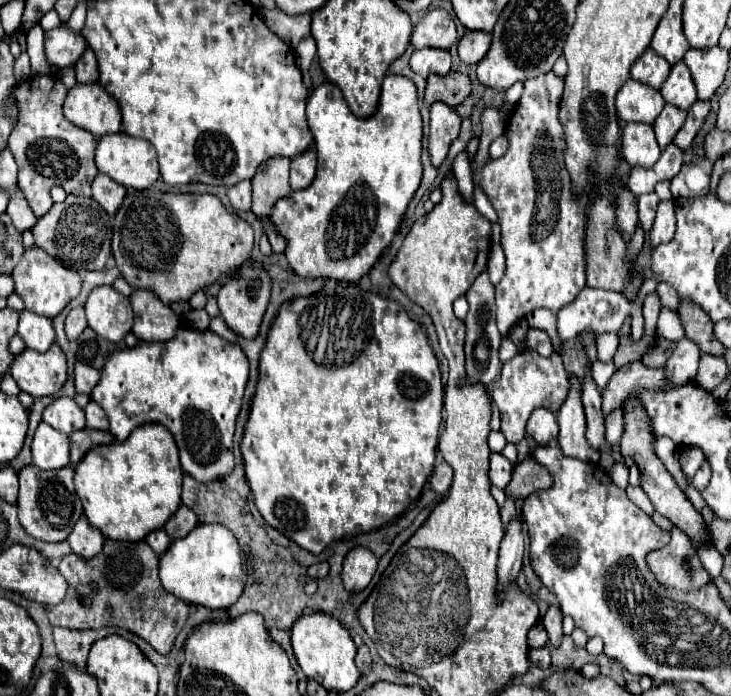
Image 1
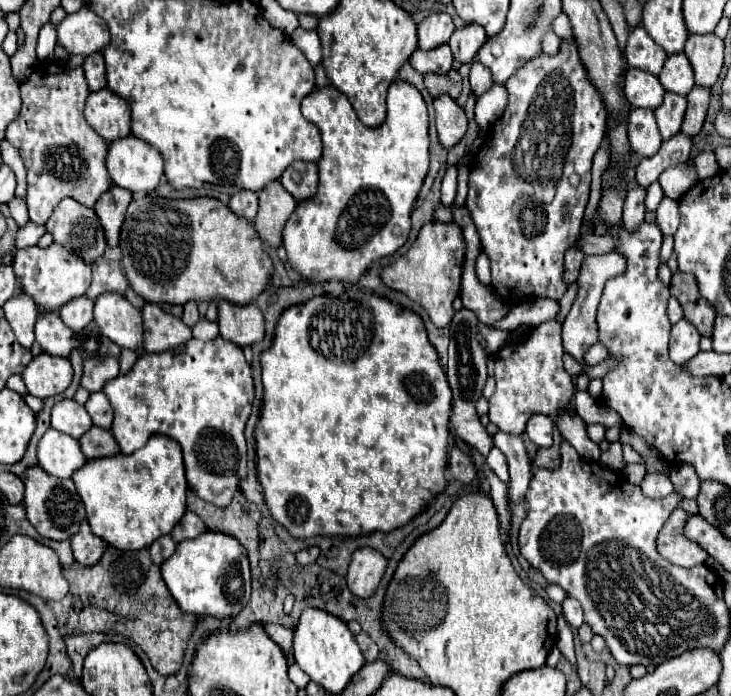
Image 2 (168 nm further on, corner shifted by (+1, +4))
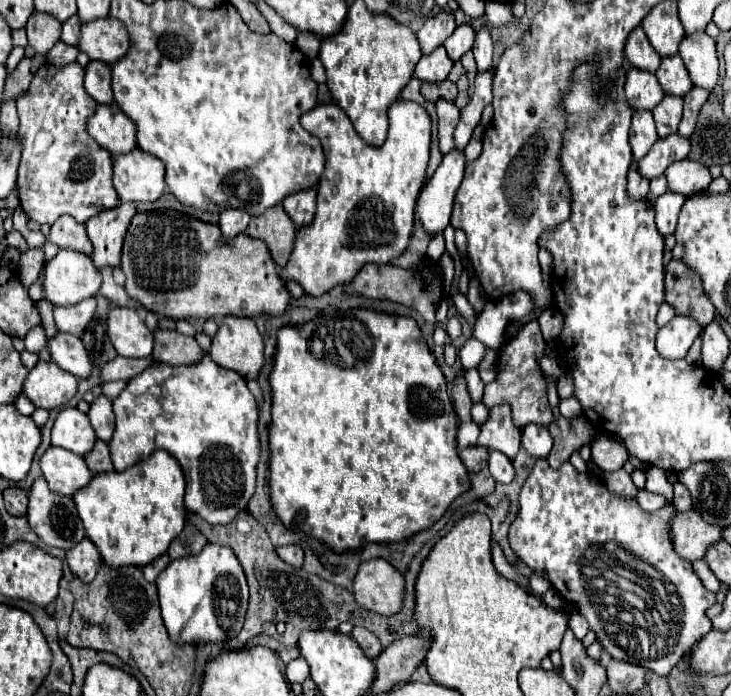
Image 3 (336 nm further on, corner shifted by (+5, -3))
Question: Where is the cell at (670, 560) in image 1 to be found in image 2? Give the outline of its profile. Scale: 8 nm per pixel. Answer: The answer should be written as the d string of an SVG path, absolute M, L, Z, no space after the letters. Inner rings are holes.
M676 508L664 528L658 534L658 552L674 566L692 568L698 564L704 564L708 554L704 554L702 548L698 548L694 542L686 540L684 536L684 522L688 518L688 512Z

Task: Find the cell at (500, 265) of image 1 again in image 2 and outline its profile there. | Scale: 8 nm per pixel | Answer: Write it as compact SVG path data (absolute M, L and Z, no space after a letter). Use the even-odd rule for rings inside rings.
M480 254L476 258L476 274L478 274L478 280L488 286L490 284L490 260L486 258L486 254Z

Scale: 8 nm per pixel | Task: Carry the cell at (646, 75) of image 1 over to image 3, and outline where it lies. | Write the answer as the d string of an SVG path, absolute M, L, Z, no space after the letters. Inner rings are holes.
M636 27L628 39L626 39L626 47L624 47L624 57L632 63L632 67L642 69L642 71L650 71L654 73L660 65L660 59L656 49L650 45L646 33L642 27Z

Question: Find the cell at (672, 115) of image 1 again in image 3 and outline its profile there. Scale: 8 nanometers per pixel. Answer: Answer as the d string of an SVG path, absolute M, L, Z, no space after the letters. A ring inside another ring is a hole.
M666 95L662 99L662 103L658 103L652 109L652 113L654 113L658 135L668 137L668 135L676 133L676 129L678 129L678 123L680 123L680 117L682 117L682 99Z

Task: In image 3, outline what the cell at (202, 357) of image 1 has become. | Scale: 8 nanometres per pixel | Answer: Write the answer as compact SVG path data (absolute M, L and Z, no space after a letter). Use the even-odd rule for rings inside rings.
M208 355L192 367L170 367L170 365L164 365L164 363L154 363L152 367L144 369L138 377L130 379L126 389L112 403L114 403L114 413L116 413L116 431L114 431L114 437L108 445L110 445L110 455L112 455L112 463L114 463L116 471L124 471L130 465L136 465L138 461L150 457L150 453L154 453L156 449L164 449L164 451L168 451L170 455L176 457L176 461L180 463L180 467L184 471L184 477L186 477L186 509L190 513L202 517L204 521L208 521L212 525L226 525L226 523L234 521L234 517L238 513L246 511L248 501L250 501L250 497L254 495L254 489L256 489L256 467L258 467L258 459L260 459L260 437L258 437L258 405L256 405L254 395L246 387L246 379L242 375L238 375L230 369L222 369Z

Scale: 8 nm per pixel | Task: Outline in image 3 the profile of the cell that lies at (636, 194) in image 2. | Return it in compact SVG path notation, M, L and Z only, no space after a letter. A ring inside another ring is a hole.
M632 165L630 173L628 173L628 193L630 193L630 197L634 197L634 199L646 199L646 195L648 195L648 183L650 183L650 179L648 177L640 177L636 165Z

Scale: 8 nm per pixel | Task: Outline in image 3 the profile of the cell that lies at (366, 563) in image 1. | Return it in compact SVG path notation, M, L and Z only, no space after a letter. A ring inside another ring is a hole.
M386 559L364 561L354 579L356 601L378 615L394 615L404 603L404 575Z

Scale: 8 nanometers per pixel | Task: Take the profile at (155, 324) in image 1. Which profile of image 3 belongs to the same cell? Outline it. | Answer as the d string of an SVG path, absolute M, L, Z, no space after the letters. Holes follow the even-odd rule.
M154 331L154 359L166 365L194 365L208 351L204 351L194 337L178 331Z

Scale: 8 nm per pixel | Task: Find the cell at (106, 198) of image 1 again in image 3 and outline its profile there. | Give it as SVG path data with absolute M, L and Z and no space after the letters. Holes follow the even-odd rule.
M120 203L114 209L104 209L86 223L88 237L94 245L92 259L98 269L118 267L126 229L136 215L134 203Z

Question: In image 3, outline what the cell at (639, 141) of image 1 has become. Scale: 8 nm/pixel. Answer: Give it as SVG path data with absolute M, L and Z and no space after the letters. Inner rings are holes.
M634 111L628 139L630 139L630 145L632 145L634 161L640 161L658 139L656 125L654 125L650 111Z

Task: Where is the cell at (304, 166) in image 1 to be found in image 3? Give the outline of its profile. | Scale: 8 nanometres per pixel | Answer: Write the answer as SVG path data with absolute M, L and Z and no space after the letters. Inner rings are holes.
M306 189L306 191L298 191L294 195L288 195L282 201L284 211L288 213L288 217L294 221L296 229L308 225L314 217L316 211L316 191L314 189Z

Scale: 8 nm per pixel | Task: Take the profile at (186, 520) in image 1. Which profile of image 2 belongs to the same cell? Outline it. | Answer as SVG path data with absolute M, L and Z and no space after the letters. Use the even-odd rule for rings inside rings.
M186 510L186 514L182 516L182 520L170 532L170 536L174 538L174 542L182 542L186 538L196 538L204 530L206 530L206 524L202 522L202 518L198 514L194 514L192 510Z

